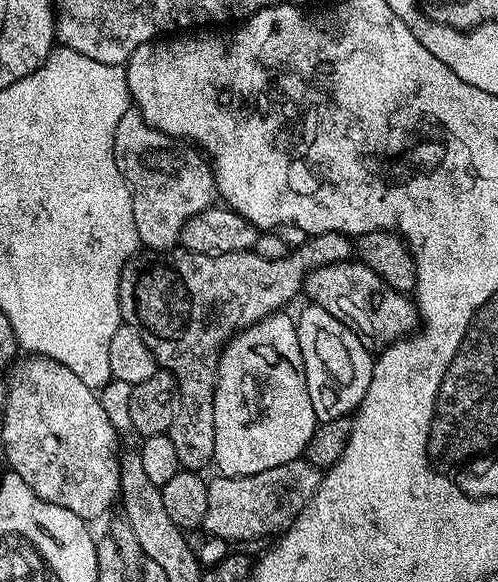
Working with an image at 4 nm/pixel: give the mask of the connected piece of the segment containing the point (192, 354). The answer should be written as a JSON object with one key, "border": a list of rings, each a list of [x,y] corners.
{"border":[[[321,232],[305,239],[301,248],[288,250],[284,257],[267,260],[256,250],[230,254],[198,254],[183,246],[169,248],[166,252],[141,251],[125,262],[120,271],[120,318],[134,326],[146,342],[146,350],[154,354],[157,365],[176,379],[180,388],[180,405],[174,422],[170,422],[167,436],[174,442],[177,465],[184,470],[204,470],[213,463],[214,454],[214,390],[216,367],[224,345],[240,331],[257,324],[264,316],[287,309],[288,303],[303,293],[306,278],[318,266],[351,260],[354,244],[342,232]]]}

